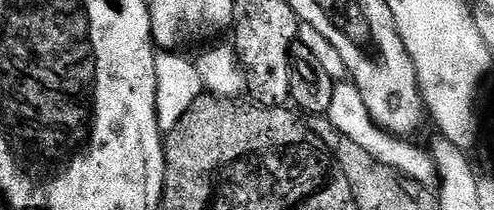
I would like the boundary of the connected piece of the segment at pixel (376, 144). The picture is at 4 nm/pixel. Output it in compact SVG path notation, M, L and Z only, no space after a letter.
M339 82L335 85L333 94L333 106L325 113L327 119L333 122L345 138L350 138L352 142L357 142L357 146L362 146L368 154L373 154L377 162L389 166L394 172L400 172L407 177L412 184L418 184L424 190L431 190L439 183L439 168L435 160L431 157L430 151L426 147L418 148L417 145L401 136L394 136L393 133L385 131L380 124L369 114L369 106L365 106L365 98L361 90L350 82Z

